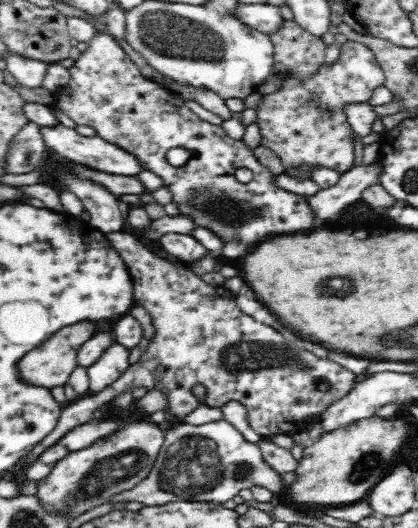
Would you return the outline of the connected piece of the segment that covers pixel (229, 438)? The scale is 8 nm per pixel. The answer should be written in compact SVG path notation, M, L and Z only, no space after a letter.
M221 419L205 425L191 425L180 420L174 428L165 427L165 443L149 477L133 489L111 497L111 501L161 506L185 499L222 505L233 500L241 489L261 486L273 494L280 493L285 487L281 477L263 460L259 445L243 438L228 421Z

